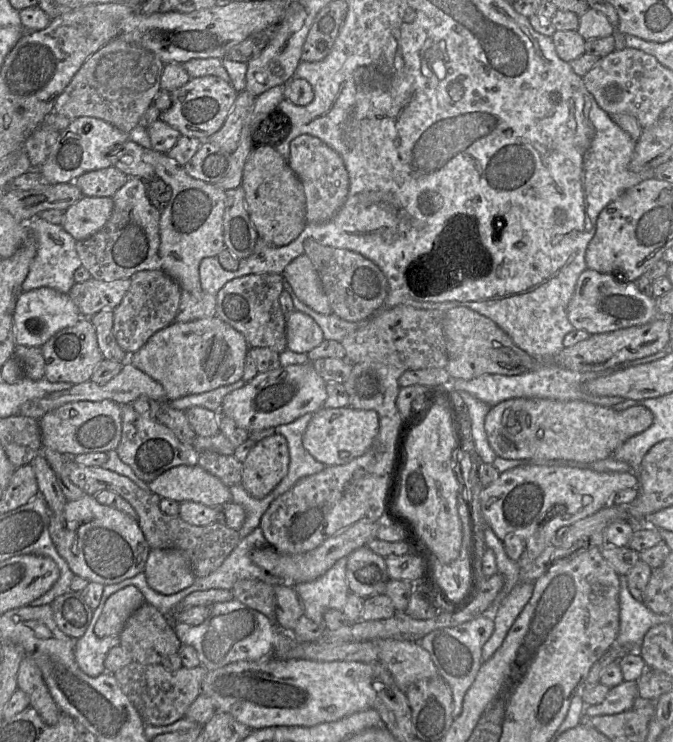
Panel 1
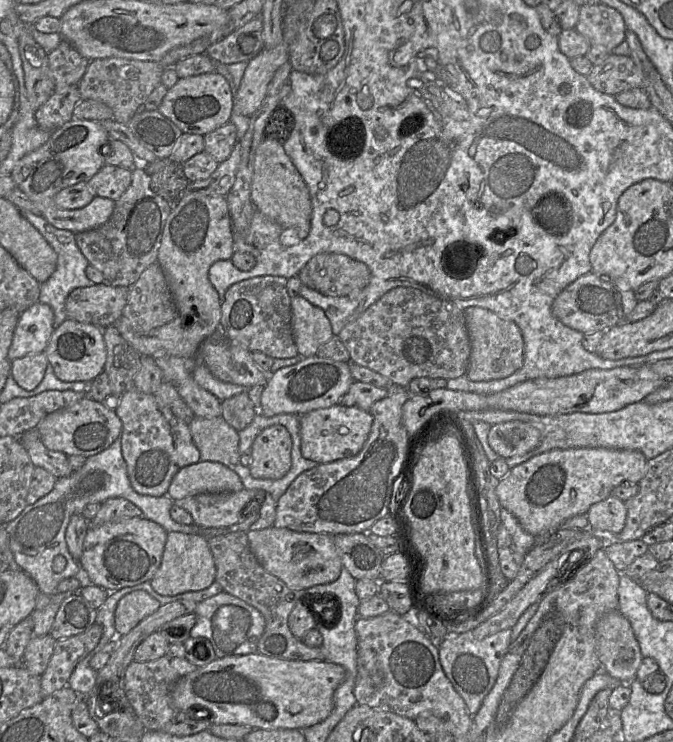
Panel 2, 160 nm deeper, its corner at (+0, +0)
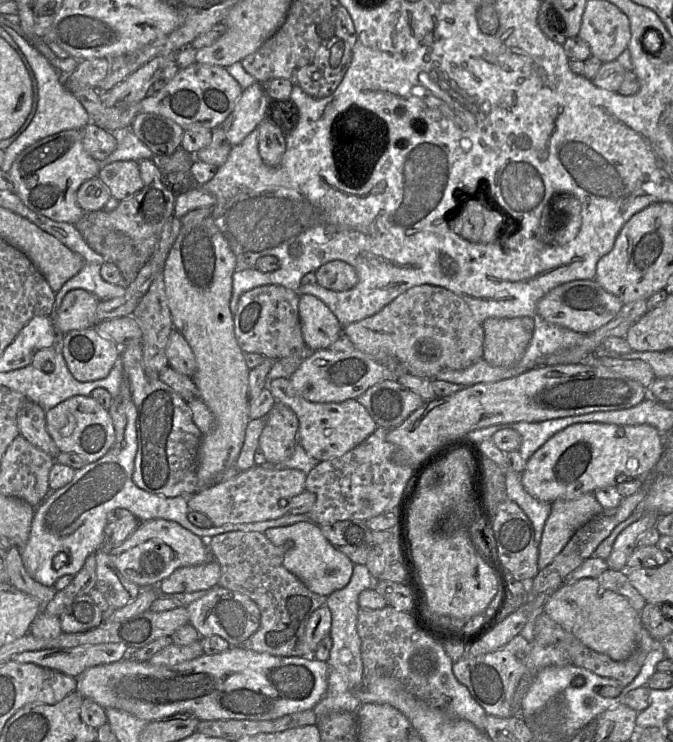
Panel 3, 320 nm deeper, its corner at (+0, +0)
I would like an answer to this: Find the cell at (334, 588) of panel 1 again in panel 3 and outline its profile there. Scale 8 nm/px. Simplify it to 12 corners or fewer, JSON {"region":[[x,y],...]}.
{"region":[[366,565],[327,596],[332,615],[328,687],[313,711],[356,713],[363,681],[359,594],[374,586]]}

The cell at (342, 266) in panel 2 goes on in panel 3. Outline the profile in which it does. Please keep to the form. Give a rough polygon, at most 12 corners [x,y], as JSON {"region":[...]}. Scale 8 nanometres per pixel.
{"region":[[341,260],[314,273],[317,284],[347,291],[358,283],[356,269]]}

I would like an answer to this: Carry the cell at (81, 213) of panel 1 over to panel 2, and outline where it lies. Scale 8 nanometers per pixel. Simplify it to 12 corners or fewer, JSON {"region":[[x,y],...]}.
{"region":[[72,119],[19,160],[11,176],[57,229],[78,234],[115,201],[59,208],[54,197],[106,165],[100,122]]}

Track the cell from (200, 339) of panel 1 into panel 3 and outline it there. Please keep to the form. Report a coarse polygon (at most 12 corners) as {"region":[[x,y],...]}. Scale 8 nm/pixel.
{"region":[[289,379],[268,381],[295,412],[298,443],[320,462],[344,455],[376,431],[356,399],[310,402]]}

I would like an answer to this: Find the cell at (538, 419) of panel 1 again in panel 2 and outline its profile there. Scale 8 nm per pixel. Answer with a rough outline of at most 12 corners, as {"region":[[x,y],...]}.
{"region":[[530,423],[491,425],[488,443],[502,458],[523,455],[542,441]]}

